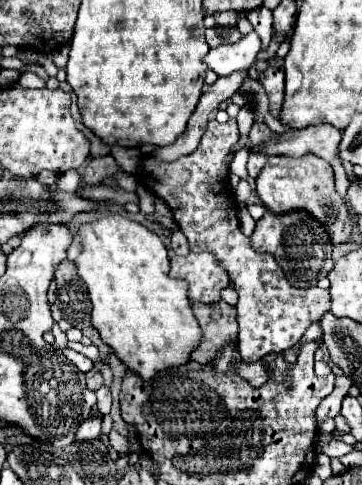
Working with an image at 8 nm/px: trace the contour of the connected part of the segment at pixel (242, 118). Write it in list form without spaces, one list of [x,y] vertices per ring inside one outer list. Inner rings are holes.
[[[243,106],[239,116],[237,116],[237,124],[239,124],[239,134],[241,136],[247,136],[249,130],[251,130],[251,124],[253,124],[253,114],[249,110],[249,106]]]

